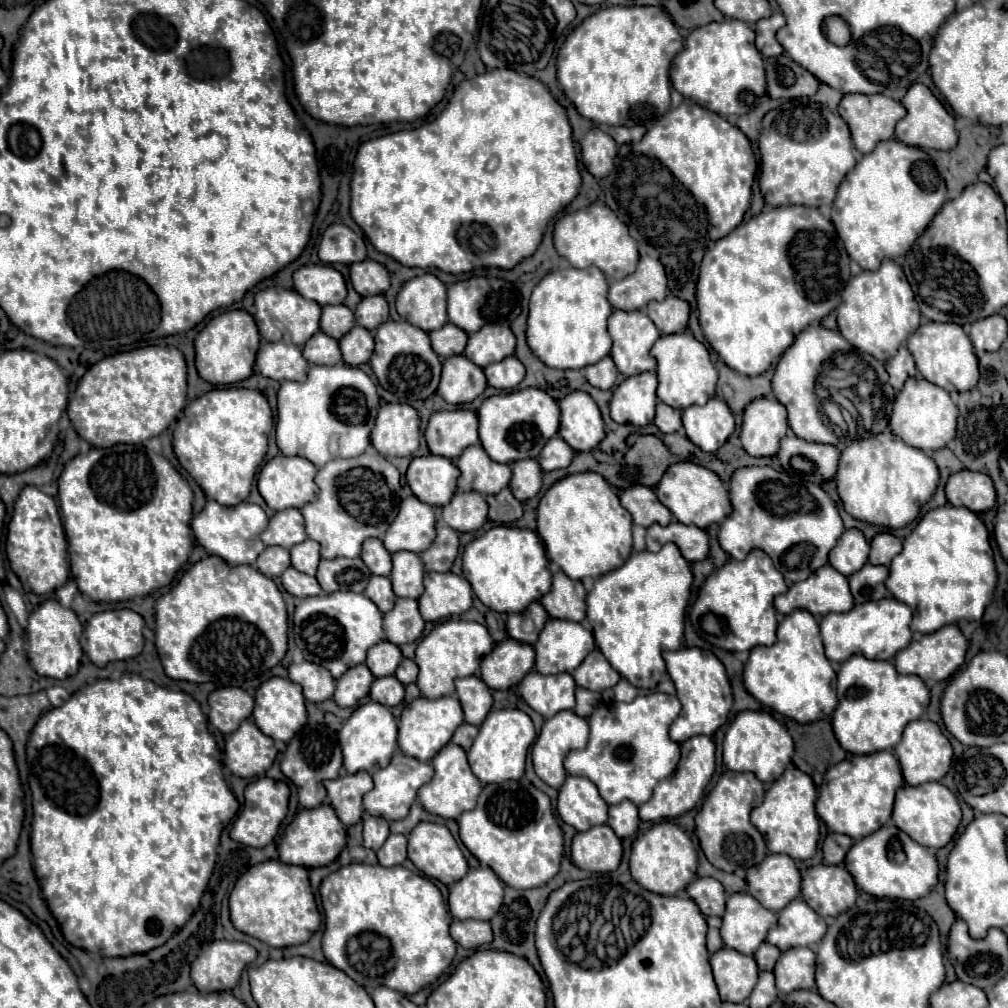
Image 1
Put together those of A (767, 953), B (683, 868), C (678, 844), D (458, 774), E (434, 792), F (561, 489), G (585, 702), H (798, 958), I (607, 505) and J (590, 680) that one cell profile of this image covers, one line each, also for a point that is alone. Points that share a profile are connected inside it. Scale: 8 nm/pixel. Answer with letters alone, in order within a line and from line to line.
A
B C
D E
F I
G
H
J

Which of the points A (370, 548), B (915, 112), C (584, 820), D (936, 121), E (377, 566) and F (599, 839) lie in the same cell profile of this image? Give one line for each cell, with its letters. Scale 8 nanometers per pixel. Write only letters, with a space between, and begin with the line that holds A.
A E
B D
C
F

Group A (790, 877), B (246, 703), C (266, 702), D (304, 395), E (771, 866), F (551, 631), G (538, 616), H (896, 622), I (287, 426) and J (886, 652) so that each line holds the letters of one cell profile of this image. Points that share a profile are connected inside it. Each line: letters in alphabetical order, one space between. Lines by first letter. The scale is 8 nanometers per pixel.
A E
B
C
D I
F
G
H J

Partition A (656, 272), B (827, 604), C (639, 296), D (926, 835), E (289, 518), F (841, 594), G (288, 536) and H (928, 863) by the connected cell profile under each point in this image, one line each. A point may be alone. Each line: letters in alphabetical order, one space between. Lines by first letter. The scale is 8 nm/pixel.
A C
B F
D
E G
H

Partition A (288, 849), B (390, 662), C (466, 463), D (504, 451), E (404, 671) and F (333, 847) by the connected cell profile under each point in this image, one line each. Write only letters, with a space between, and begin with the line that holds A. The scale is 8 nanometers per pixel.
A F
B
C
D
E

